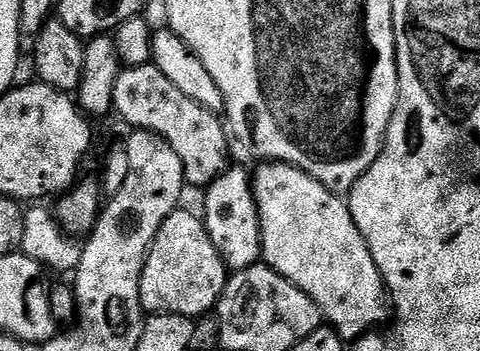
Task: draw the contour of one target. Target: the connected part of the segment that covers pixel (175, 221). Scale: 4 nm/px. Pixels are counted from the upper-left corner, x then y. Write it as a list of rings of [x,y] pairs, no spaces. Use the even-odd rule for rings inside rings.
[[[186,207],[168,215],[152,243],[142,272],[140,295],[147,314],[175,313],[195,319],[205,317],[217,306],[226,290],[226,262],[206,230],[201,216],[189,213]]]

